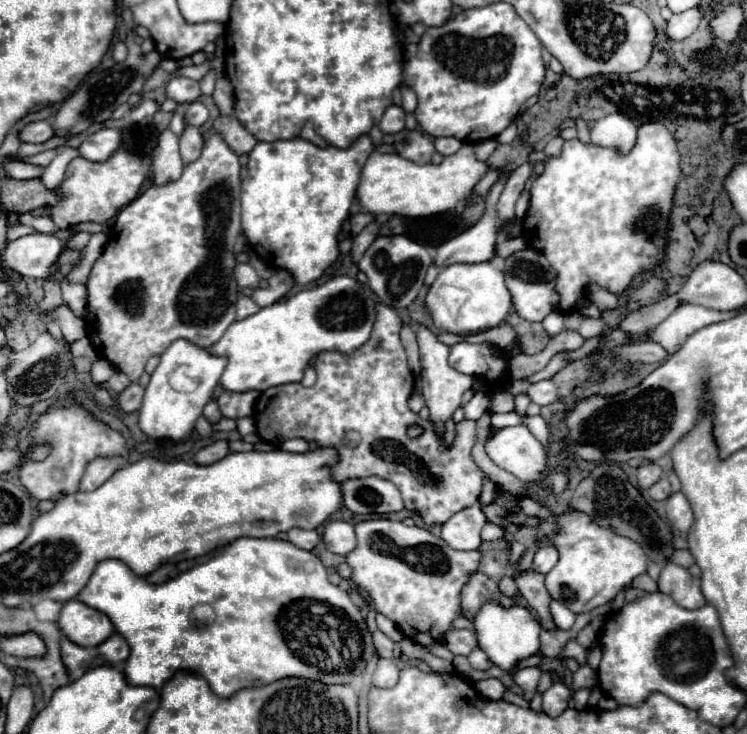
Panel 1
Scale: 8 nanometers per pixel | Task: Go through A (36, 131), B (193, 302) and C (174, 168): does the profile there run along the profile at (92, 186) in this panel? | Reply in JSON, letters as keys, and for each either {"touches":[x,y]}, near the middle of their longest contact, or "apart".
{"A":"apart","B":{"touches":[128,203]},"C":{"touches":[151,167]}}

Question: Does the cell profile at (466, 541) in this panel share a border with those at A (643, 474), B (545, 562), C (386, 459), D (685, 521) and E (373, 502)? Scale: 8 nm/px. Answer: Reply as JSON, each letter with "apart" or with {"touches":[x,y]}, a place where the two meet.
{"A":"apart","B":"apart","C":{"touches":[460,510]},"D":"apart","E":"apart"}

